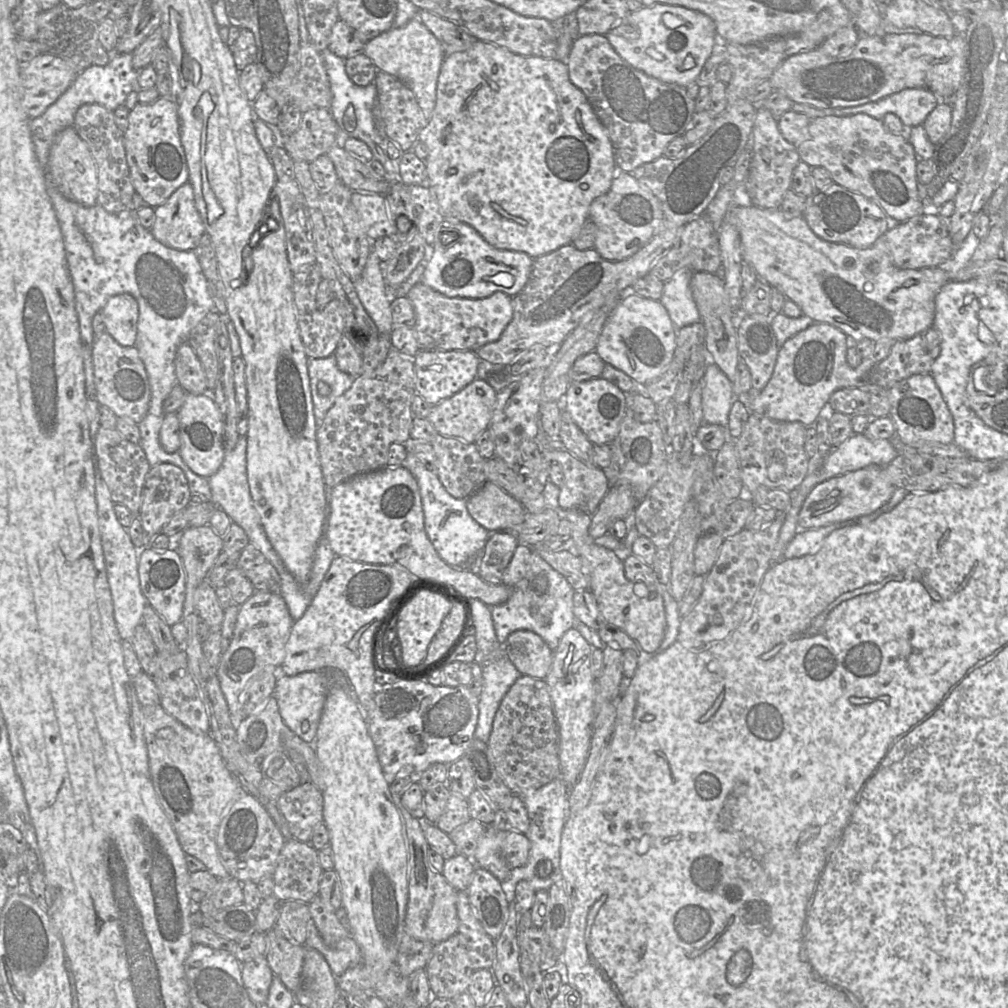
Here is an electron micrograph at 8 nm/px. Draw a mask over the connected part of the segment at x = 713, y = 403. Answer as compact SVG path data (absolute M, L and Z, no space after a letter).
M716 364L707 365L703 376L703 424L727 427L735 398L733 383L728 377Z

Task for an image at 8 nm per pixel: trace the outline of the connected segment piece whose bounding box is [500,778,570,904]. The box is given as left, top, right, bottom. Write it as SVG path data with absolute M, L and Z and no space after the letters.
M556 778L553 781L551 781L550 783L536 789L534 792L532 792L531 794L525 794L524 796L521 797L522 801L524 802L527 812L528 812L528 816L529 816L529 820L530 820L530 826L529 829L527 830L527 832L525 832L524 834L528 837L529 841L530 841L530 852L529 852L529 857L528 860L526 862L526 864L522 867L517 867L517 868L513 868L511 869L510 875L508 877L508 879L506 881L500 881L503 882L503 890L506 893L507 896L507 900L510 904L510 902L514 902L514 889L516 884L521 881L521 880L526 880L530 883L530 885L533 887L533 889L537 892L538 890L548 890L550 887L549 886L534 886L531 884L531 880L533 879L533 874L535 874L534 870L535 868L538 868L540 870L546 871L547 870L547 866L544 863L543 859L548 859L552 862L552 871L555 870L556 873L556 881L562 877L562 873L561 873L561 869L560 869L560 847L561 847L561 836L562 836L562 832L563 832L563 828L565 825L565 822L567 820L567 818L569 817L569 793L570 793L570 788L568 787L568 785L560 778Z

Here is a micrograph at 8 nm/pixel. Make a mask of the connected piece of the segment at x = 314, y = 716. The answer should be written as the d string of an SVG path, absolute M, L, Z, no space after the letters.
M325 671L302 672L295 676L280 674L273 695L277 701L279 713L287 727L304 742L315 741L317 729L330 686L330 675Z

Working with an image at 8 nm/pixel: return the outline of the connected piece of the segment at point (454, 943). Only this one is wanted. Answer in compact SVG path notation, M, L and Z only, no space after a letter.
M457 932L435 944L425 969L432 998L453 1000L467 992L474 969L465 938Z

